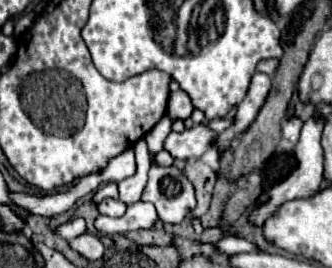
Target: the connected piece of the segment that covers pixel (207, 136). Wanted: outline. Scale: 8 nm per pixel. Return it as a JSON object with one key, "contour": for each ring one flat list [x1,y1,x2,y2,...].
{"contour":[[195,124,193,128,185,132,171,132,163,144,163,148,173,156,173,158,201,158,205,150,213,146,215,134,205,126,205,124]]}

